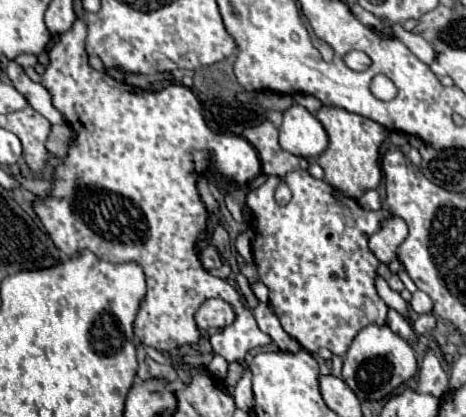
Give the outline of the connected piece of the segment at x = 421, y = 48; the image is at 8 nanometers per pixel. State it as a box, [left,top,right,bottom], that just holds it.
[392,24,434,64]

